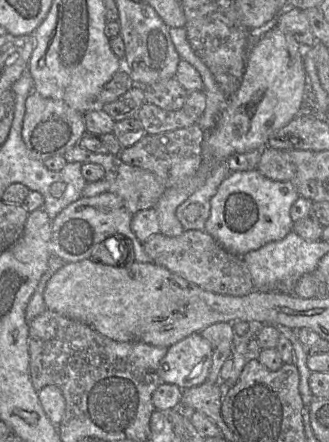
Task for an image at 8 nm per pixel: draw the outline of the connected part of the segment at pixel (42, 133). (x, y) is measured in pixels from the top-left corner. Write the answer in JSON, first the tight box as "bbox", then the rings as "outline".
{"bbox":[22,90,86,161],"outline":[[[33,90],[26,100],[26,112],[23,120],[22,139],[29,156],[45,161],[53,156],[64,154],[78,144],[86,133],[84,114],[61,100],[42,97]]]}

